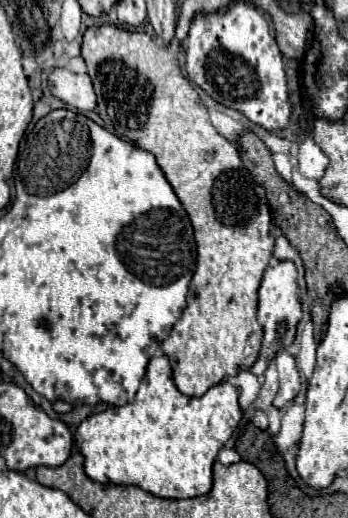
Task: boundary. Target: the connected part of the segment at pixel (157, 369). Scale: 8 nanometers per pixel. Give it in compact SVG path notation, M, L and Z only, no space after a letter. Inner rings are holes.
M154 355L150 359L142 387L136 399L124 407L110 407L102 413L90 415L76 429L76 445L84 455L86 475L102 485L138 485L144 491L164 497L164 499L188 499L206 495L212 487L212 465L218 451L232 437L238 421L242 417L238 405L238 391L228 383L218 383L210 387L200 399L186 397L180 393L172 381L172 367L166 355Z

